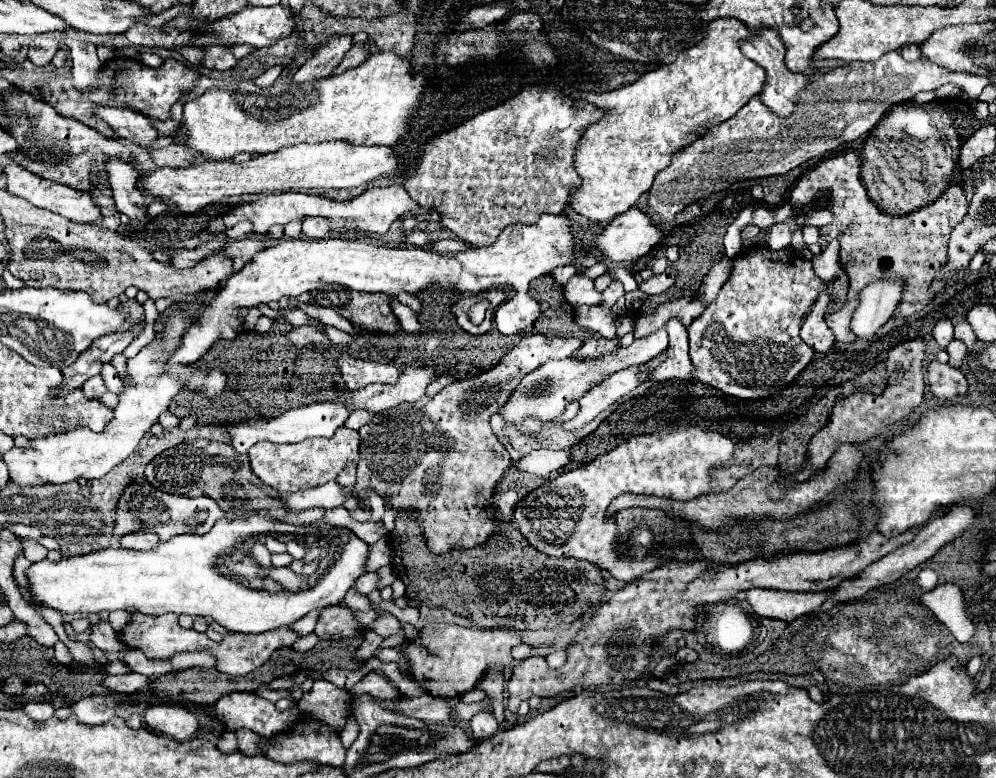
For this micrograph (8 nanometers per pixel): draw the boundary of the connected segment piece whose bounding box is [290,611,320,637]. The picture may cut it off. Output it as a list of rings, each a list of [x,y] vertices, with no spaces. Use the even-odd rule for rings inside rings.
[[[310,611],[308,615],[304,615],[304,617],[298,619],[296,623],[292,623],[290,629],[292,629],[298,637],[304,637],[304,635],[308,635],[308,633],[314,631],[314,625],[316,625],[316,621],[318,621],[318,615],[320,615],[320,611]]]

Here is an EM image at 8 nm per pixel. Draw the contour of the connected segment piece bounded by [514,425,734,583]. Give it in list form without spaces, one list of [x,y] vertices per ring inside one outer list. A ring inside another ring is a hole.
[[[678,425],[672,431],[640,435],[640,437],[634,437],[634,439],[622,443],[614,451],[604,453],[604,455],[580,465],[578,469],[562,473],[554,481],[548,481],[542,487],[530,491],[516,505],[514,521],[518,523],[520,533],[538,551],[542,551],[546,555],[554,555],[554,557],[572,557],[572,559],[584,559],[590,563],[598,563],[604,569],[608,569],[612,573],[612,577],[616,577],[624,583],[630,583],[630,579],[634,581],[640,575],[644,575],[646,571],[652,571],[652,569],[664,565],[666,561],[662,561],[662,557],[656,557],[652,553],[654,543],[652,543],[652,533],[648,527],[638,527],[634,533],[630,533],[628,543],[626,543],[630,555],[616,553],[616,547],[618,547],[616,519],[604,519],[604,513],[606,513],[606,507],[610,505],[610,501],[620,497],[622,493],[648,493],[648,495],[658,495],[658,497],[666,497],[666,499],[698,497],[710,489],[710,483],[712,483],[710,469],[716,469],[716,467],[724,465],[726,461],[730,461],[732,453],[734,453],[734,443],[728,437],[724,437],[716,431],[704,431],[700,427],[680,427]]]

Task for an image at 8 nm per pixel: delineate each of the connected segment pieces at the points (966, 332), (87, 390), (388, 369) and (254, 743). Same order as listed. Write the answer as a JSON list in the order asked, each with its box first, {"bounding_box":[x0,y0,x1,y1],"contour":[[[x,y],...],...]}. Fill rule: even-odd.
[{"bounding_box":[956,321,978,351],"contour":[[[962,321],[962,323],[956,325],[956,339],[962,339],[962,341],[968,345],[970,351],[976,351],[978,341],[976,341],[976,337],[974,337],[972,327],[970,327],[966,321]]]},{"bounding_box":[82,375,107,400],"contour":[[[100,375],[94,376],[86,381],[82,387],[84,396],[89,400],[100,400],[107,391],[104,381]]]},{"bounding_box":[336,355,400,391],"contour":[[[342,355],[336,363],[350,391],[362,389],[370,383],[390,383],[392,385],[400,377],[400,371],[392,363],[362,361],[362,359],[352,359],[348,355]]]},{"bounding_box":[236,728,264,755],"contour":[[[242,728],[236,731],[236,739],[238,739],[238,749],[240,749],[240,753],[244,753],[244,755],[260,755],[260,753],[264,753],[262,751],[262,739],[264,737],[258,737],[256,733],[252,733],[249,729]]]}]

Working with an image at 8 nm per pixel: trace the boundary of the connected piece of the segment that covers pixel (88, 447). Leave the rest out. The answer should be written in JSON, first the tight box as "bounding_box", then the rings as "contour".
{"bounding_box":[4,305,224,485],"contour":[[[172,305],[170,315],[164,323],[156,325],[154,339],[146,345],[134,359],[128,359],[128,373],[134,385],[126,385],[120,393],[120,403],[114,409],[114,419],[104,427],[104,431],[68,431],[58,435],[48,435],[40,439],[30,439],[26,447],[12,447],[4,453],[4,463],[8,465],[10,481],[16,485],[62,485],[74,479],[100,479],[120,461],[124,461],[140,443],[144,433],[158,421],[158,415],[168,409],[170,401],[182,391],[200,391],[208,397],[216,397],[224,391],[224,373],[222,371],[200,371],[190,369],[188,365],[176,365],[164,371],[164,365],[172,351],[178,349],[184,331],[192,325],[192,315],[184,311],[182,305]]]}

